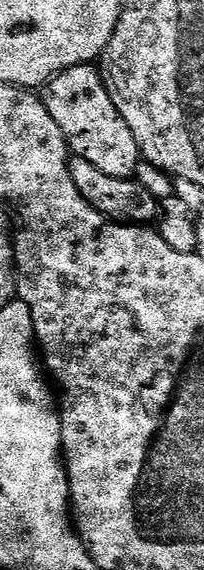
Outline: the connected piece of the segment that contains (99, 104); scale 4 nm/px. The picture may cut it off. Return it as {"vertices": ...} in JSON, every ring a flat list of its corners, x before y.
{"vertices":[[92,64,76,65,52,77,49,84,44,86,43,100,47,111,51,111,51,119,55,119,59,131,63,131,63,139,69,145,72,156,87,159,87,163,91,163,91,167,99,167,103,175,133,177,136,174,137,164,142,164,143,158,135,143,135,135,131,135,131,127,123,123,115,103,111,103,111,95,103,83,100,72]]}

